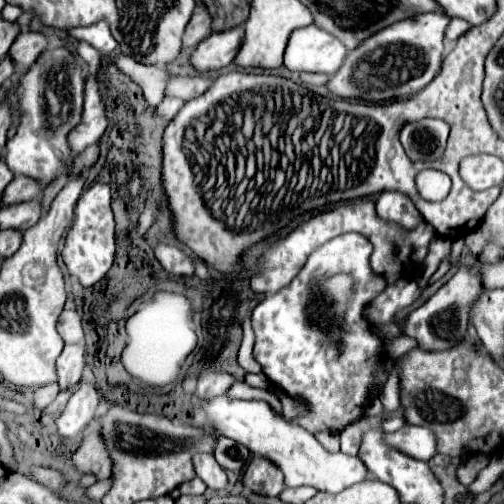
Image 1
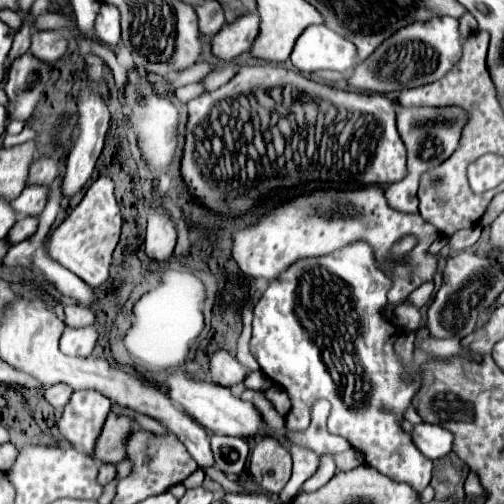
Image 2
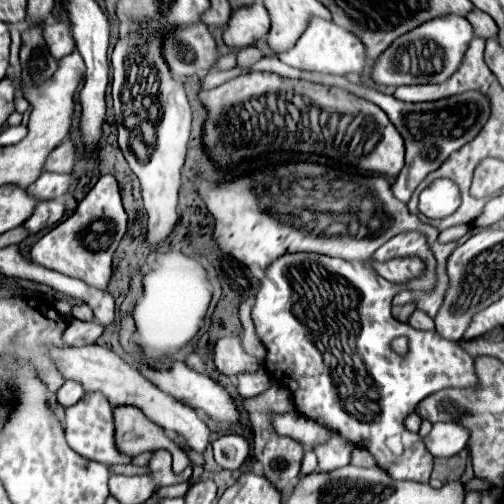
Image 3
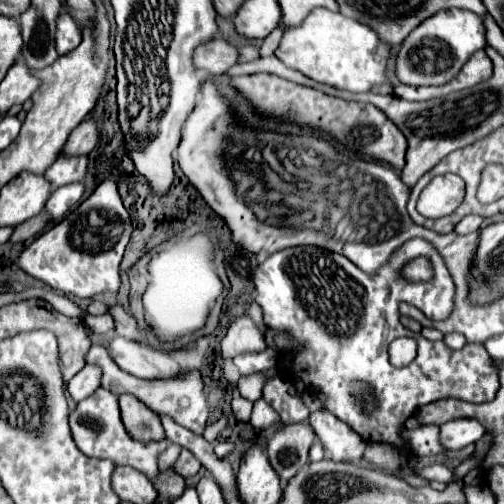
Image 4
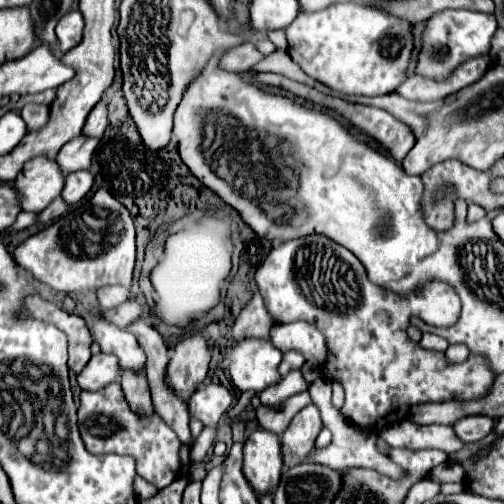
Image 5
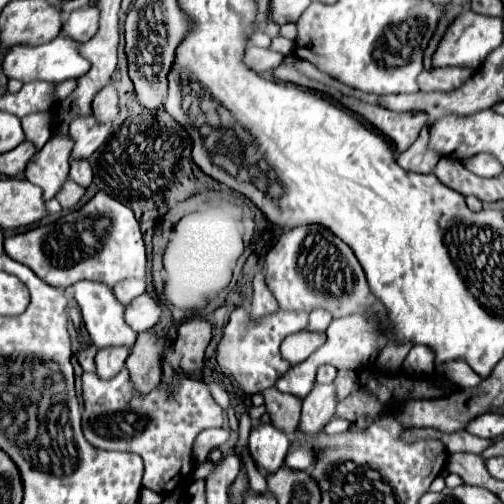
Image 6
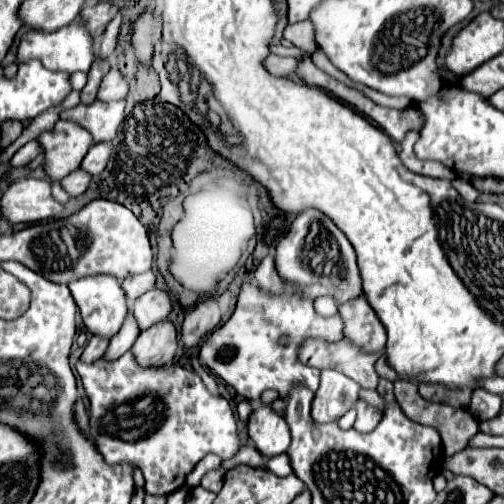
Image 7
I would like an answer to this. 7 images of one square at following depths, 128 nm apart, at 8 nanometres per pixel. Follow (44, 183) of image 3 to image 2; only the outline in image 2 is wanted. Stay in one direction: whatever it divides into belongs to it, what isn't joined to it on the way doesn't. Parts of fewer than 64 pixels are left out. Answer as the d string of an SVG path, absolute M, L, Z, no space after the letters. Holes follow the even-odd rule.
M28 186L16 200L12 200L12 208L18 216L38 216L46 206L46 198L48 186Z

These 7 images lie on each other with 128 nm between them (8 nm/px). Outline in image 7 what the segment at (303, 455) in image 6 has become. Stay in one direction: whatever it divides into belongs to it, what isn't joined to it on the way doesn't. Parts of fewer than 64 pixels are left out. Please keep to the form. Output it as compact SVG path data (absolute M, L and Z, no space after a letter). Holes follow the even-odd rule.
M280 454L280 456L270 458L270 460L266 462L266 466L268 466L268 470L270 470L272 474L276 474L276 476L288 476L288 474L292 474L292 466L288 464L288 456L286 456L286 454Z

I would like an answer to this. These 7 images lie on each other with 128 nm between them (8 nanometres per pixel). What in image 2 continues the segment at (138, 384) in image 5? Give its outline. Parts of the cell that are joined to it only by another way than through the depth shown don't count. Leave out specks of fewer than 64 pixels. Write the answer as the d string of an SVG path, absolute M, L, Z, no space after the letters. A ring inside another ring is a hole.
M114 412L108 414L104 428L96 442L96 452L92 452L94 460L100 460L104 464L118 464L126 458L124 442L128 434L132 432L132 420L126 416L118 416Z

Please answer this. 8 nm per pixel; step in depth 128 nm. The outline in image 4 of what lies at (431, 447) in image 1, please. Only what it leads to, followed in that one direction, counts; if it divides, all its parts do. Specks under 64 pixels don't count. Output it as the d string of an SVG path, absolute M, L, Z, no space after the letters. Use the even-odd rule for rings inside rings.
M460 418L440 426L440 444L446 450L462 450L484 436L484 426L478 420Z

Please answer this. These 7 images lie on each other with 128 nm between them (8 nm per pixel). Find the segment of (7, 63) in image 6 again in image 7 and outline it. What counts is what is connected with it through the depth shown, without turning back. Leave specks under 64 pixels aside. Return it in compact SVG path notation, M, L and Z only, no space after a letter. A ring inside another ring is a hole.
M74 20L72 24L56 30L56 32L26 32L20 40L18 46L18 54L16 54L16 62L28 62L28 60L40 60L44 68L52 70L52 72L86 72L90 70L90 64L94 60L94 42L88 34L88 30L84 28L82 20Z

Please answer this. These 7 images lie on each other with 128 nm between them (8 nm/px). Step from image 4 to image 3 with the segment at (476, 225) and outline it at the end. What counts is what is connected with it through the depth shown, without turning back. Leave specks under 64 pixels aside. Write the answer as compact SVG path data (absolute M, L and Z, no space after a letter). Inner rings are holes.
M456 226L456 228L448 228L448 230L442 230L442 232L440 232L438 240L440 240L442 244L446 244L446 242L454 242L454 240L462 238L468 230L470 230L470 226Z

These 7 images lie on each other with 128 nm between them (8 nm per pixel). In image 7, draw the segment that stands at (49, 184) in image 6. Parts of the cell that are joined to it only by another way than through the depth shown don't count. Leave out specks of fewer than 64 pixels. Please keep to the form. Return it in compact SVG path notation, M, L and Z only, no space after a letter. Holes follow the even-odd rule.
M58 120L38 142L44 146L44 172L50 182L58 182L80 168L82 158L92 146L92 136L74 122Z

